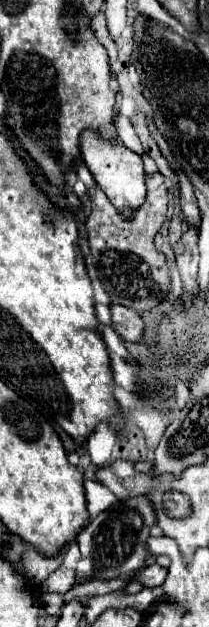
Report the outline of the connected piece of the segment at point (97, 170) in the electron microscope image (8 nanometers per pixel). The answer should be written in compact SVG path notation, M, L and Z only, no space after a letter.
M92 129L82 133L82 159L86 163L86 167L90 169L96 185L106 193L106 197L110 199L110 203L118 209L118 213L124 219L130 219L132 213L144 203L146 199L146 181L144 181L144 165L142 165L142 157L132 153L124 143L116 141L104 141L98 133L94 133Z

